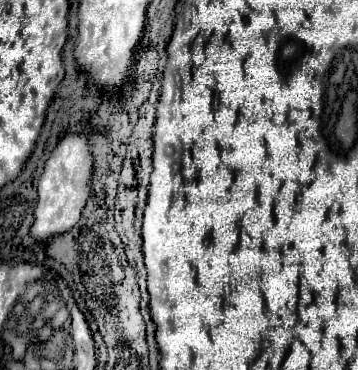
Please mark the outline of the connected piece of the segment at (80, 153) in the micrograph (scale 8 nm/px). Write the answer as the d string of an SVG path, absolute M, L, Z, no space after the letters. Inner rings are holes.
M78 132L64 134L44 164L44 172L38 182L38 204L34 210L34 224L30 234L38 240L46 240L68 232L78 222L80 212L86 206L92 176L94 176L94 158L88 138Z

